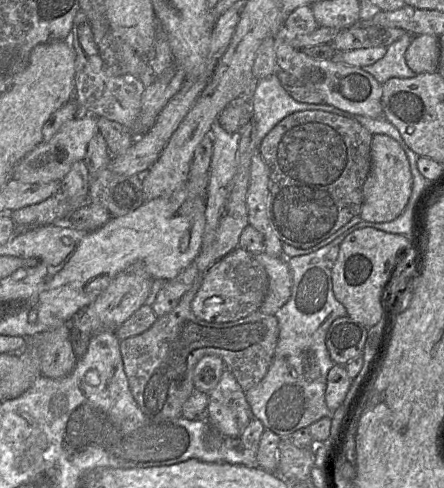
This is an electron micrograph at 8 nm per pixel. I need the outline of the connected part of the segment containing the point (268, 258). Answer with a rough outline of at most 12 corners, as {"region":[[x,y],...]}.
{"region":[[253,254],[269,278],[259,311],[275,315],[291,296],[287,259]]}

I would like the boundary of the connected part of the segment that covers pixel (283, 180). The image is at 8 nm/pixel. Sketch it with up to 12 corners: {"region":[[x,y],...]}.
{"region":[[322,110],[263,138],[268,217],[314,252],[361,212],[373,135]]}

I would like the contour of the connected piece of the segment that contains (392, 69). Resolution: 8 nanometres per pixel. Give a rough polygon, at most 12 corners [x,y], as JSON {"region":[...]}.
{"region":[[406,33],[387,47],[382,59],[360,68],[381,84],[412,78],[405,53],[414,36]]}

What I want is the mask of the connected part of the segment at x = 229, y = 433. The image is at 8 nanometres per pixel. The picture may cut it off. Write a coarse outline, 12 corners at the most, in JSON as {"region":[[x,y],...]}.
{"region":[[225,369],[208,393],[206,419],[239,439],[252,417],[246,392]]}

